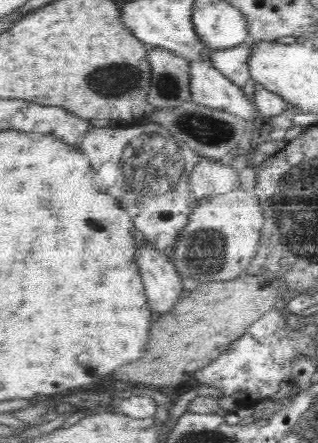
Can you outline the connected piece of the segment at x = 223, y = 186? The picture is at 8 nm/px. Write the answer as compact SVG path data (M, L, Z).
M204 157L190 176L192 193L198 200L223 194L239 186L238 178L239 172L231 164Z

